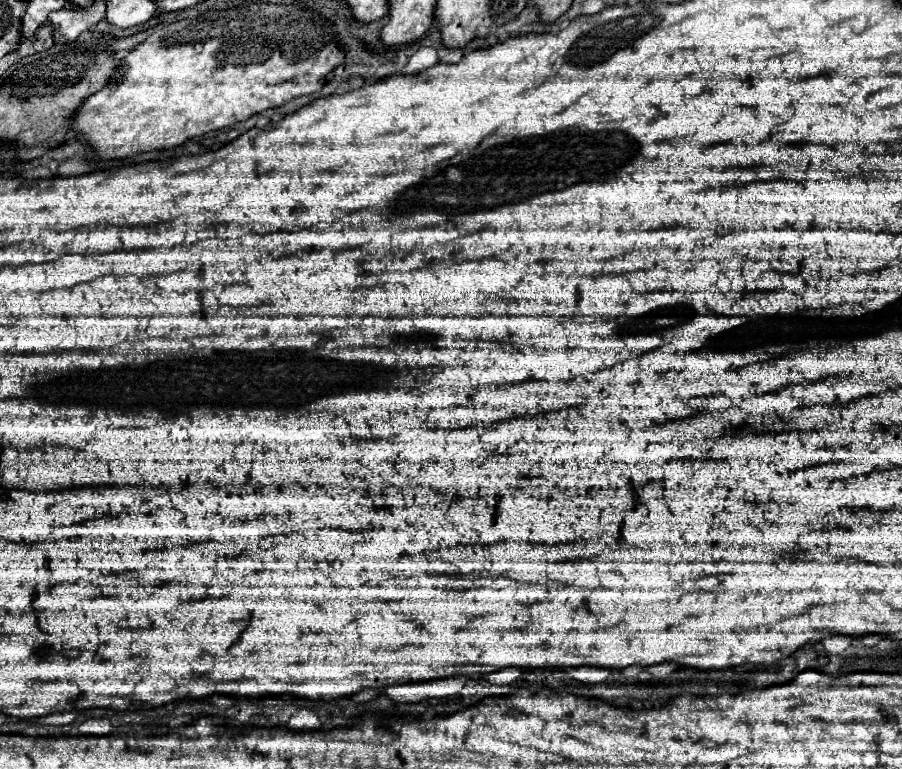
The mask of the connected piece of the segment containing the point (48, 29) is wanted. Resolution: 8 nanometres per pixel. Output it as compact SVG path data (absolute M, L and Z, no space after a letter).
M46 21L36 32L36 39L43 43L47 48L54 44L53 26L49 21Z

